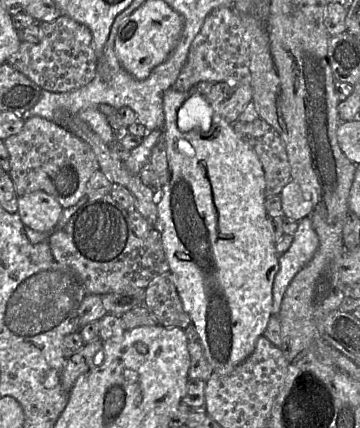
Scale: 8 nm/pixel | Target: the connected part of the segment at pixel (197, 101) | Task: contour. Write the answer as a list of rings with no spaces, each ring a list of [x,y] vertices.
[[[195,93],[178,111],[178,128],[181,131],[207,132],[212,125],[213,115],[210,103],[201,94]]]

